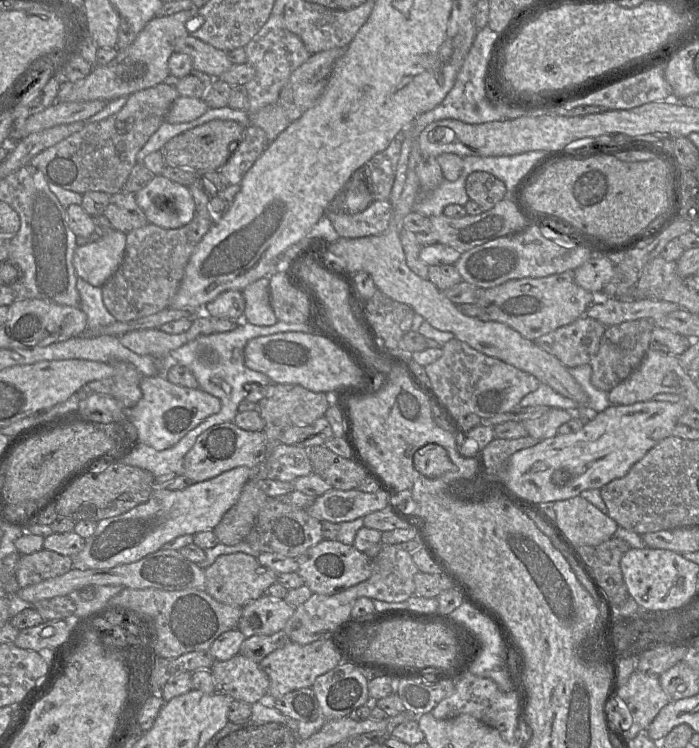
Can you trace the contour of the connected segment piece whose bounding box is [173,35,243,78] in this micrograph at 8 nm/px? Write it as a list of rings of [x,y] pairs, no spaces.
[[[189,35],[176,39],[173,43],[173,51],[189,55],[192,59],[192,67],[212,78],[219,78],[233,65],[243,64],[241,61],[232,62],[227,52]]]

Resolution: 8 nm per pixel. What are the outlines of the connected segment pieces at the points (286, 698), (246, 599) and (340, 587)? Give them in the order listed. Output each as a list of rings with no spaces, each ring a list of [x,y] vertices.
[[[311,687],[293,690],[270,702],[281,713],[297,721],[313,721],[322,717],[321,708]]]
[[[243,552],[225,554],[219,556],[212,565],[204,570],[206,578],[205,591],[216,601],[244,607],[262,595],[274,583],[277,582],[278,574],[263,567],[258,560]]]
[[[323,539],[296,558],[298,574],[312,593],[333,595],[367,580],[373,572],[373,559],[354,545]]]

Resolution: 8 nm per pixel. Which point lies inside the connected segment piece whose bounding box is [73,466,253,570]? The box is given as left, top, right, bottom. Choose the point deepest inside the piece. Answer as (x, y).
(126, 538)

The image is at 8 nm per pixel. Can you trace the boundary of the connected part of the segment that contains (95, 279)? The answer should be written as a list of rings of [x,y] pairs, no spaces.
[[[114,231],[98,241],[76,247],[73,266],[77,277],[102,287],[122,262],[125,245],[126,234]]]

